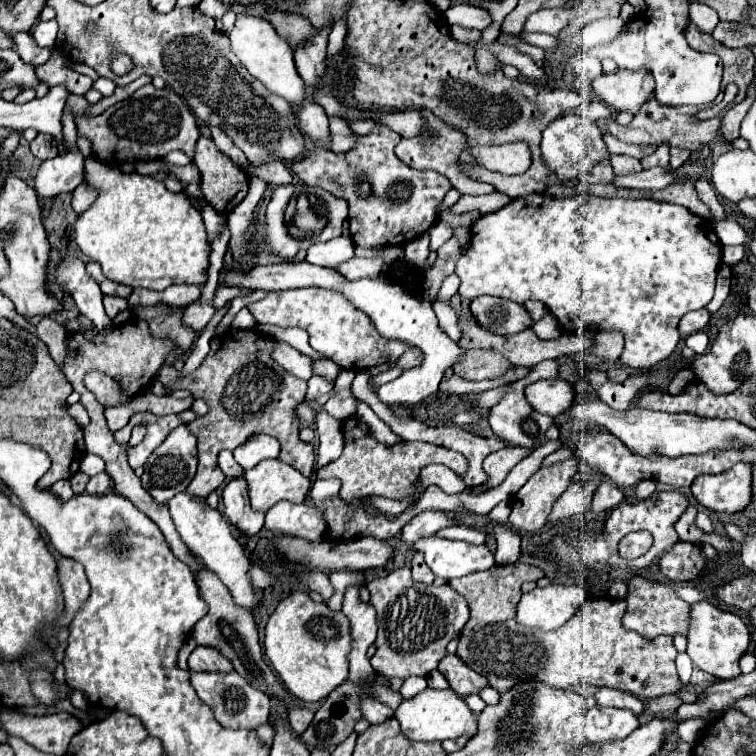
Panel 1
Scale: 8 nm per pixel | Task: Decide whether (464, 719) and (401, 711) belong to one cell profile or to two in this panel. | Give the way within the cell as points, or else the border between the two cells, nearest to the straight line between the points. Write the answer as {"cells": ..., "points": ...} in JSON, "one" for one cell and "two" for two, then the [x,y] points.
{"cells":"one","points":[[443,713],[418,714]]}

